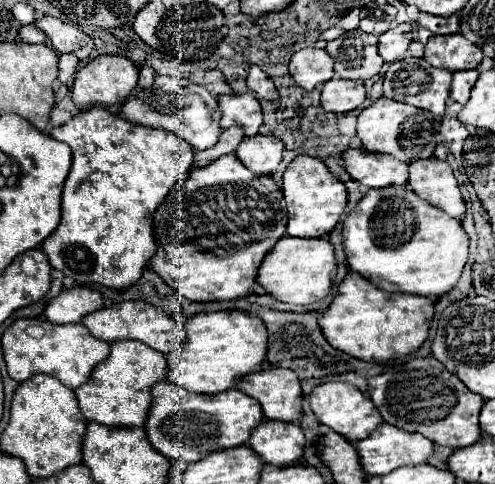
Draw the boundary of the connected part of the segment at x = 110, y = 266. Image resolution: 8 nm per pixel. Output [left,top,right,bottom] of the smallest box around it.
[42,106,192,290]

